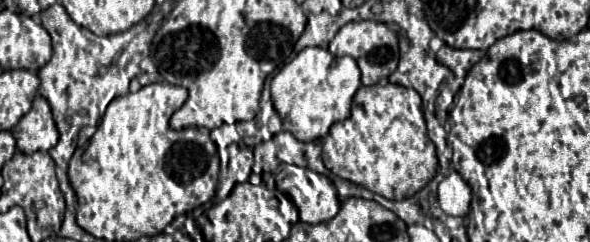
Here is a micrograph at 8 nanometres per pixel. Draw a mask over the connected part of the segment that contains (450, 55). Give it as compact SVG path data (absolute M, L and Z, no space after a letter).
M443 45L437 51L437 61L443 63L445 67L449 67L457 77L465 77L467 71L483 57L481 51L477 49L453 49L449 45Z

